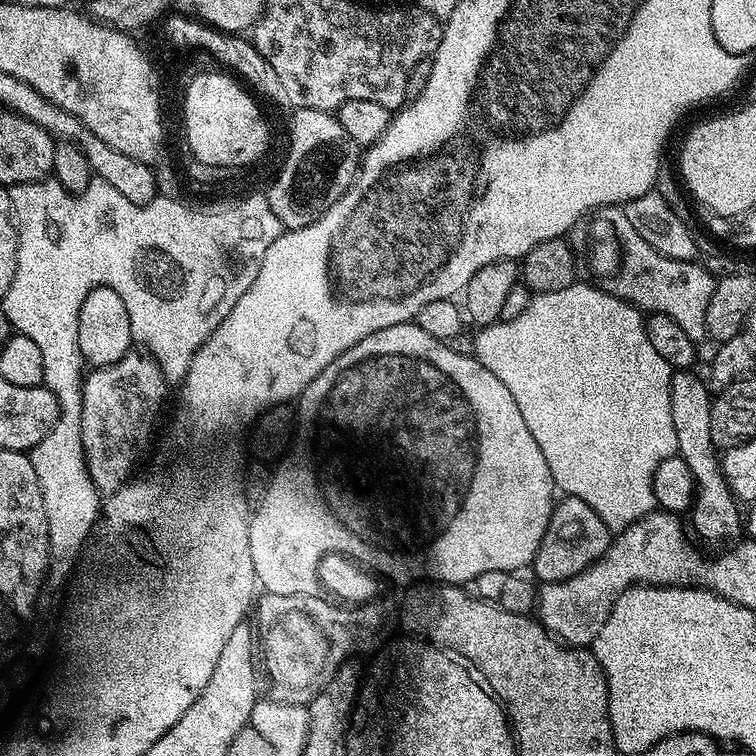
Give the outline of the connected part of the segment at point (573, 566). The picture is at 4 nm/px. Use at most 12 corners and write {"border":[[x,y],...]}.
{"border":[[582,498],[553,507],[534,561],[560,584],[604,557],[614,539]]}

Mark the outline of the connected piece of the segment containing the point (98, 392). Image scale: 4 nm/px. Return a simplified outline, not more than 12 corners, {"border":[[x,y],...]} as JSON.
{"border":[[147,351],[80,386],[97,493],[128,483],[170,385]]}

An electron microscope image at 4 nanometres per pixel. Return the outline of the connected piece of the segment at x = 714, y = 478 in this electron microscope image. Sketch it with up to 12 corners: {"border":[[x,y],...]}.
{"border":[[692,370],[673,371],[676,451],[696,493],[690,528],[739,541],[741,505],[710,434],[714,396]]}

